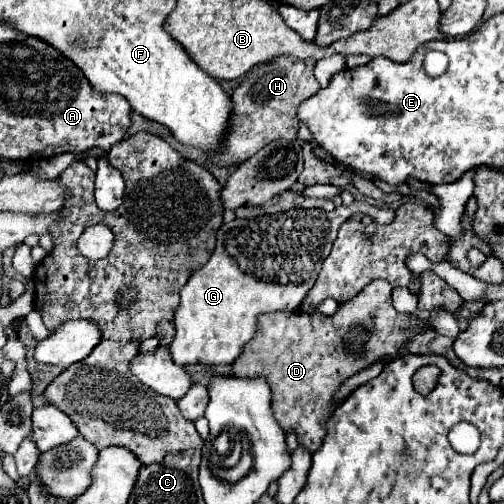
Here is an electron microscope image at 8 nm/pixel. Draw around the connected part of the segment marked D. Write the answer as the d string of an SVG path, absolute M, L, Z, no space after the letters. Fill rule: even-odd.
M372 280L362 292L358 292L352 300L340 304L336 314L324 316L320 312L314 314L302 314L302 312L270 312L260 316L256 336L252 338L252 344L244 348L240 360L234 364L234 376L238 378L264 378L272 390L272 412L276 422L282 426L282 430L294 432L298 438L298 444L306 448L308 452L316 452L322 446L322 440L326 436L326 422L330 420L334 412L334 398L340 390L342 382L354 376L356 372L368 368L374 362L382 362L388 356L400 352L406 348L406 342L420 336L424 332L424 326L428 326L426 320L420 320L414 314L400 314L392 306L390 298L392 286L386 280Z

